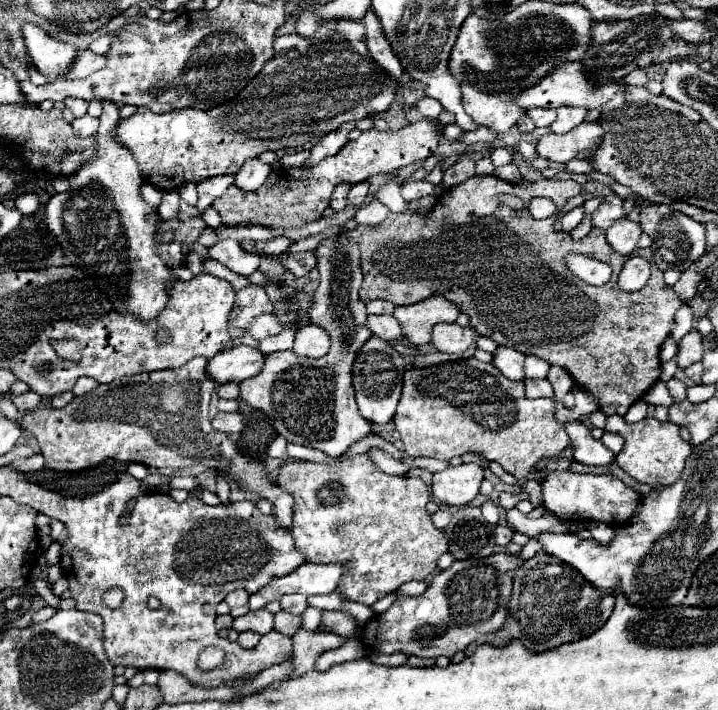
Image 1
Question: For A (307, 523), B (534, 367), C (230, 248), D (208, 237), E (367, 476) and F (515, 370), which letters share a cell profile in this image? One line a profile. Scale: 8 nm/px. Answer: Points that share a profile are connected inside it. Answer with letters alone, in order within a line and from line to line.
A E
B
C
D
F

